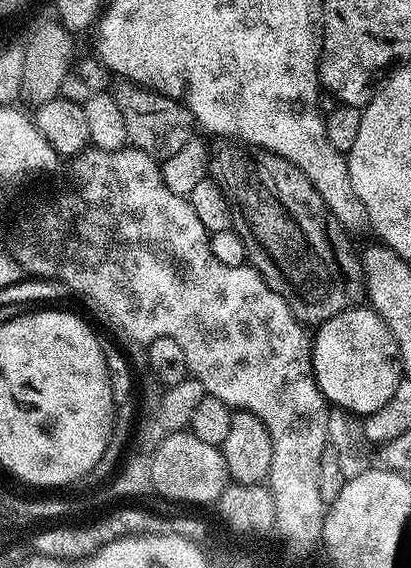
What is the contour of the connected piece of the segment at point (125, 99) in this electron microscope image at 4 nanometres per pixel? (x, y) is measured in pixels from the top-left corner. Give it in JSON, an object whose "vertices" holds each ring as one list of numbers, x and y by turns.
{"vertices":[[121,79,116,83,117,89,112,90,112,95,119,103,123,123,127,123,128,144,132,148,141,149,154,159,164,159,179,151,194,136,193,114,182,102,158,90,138,87,132,81]]}

